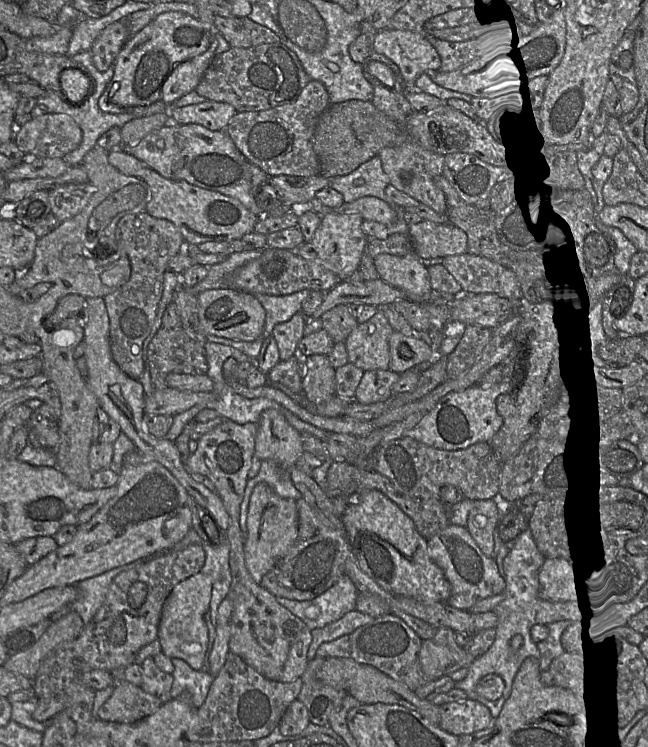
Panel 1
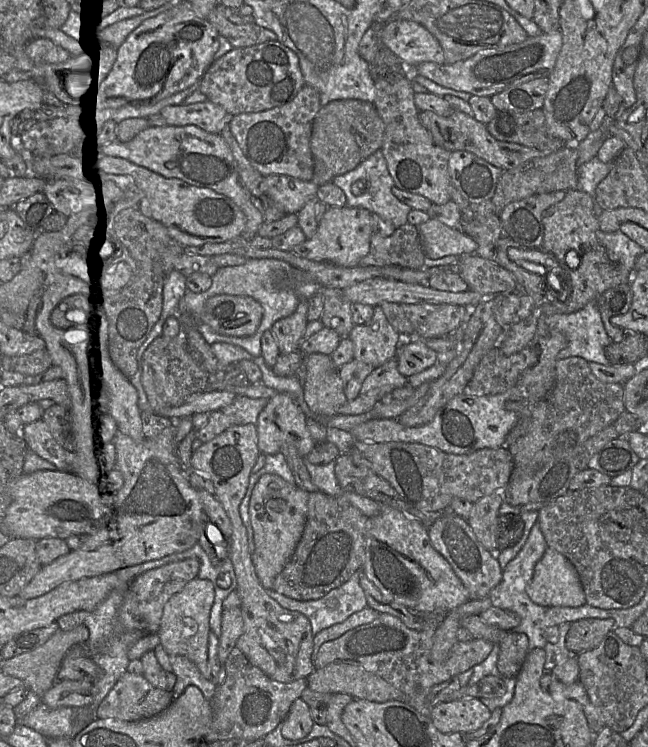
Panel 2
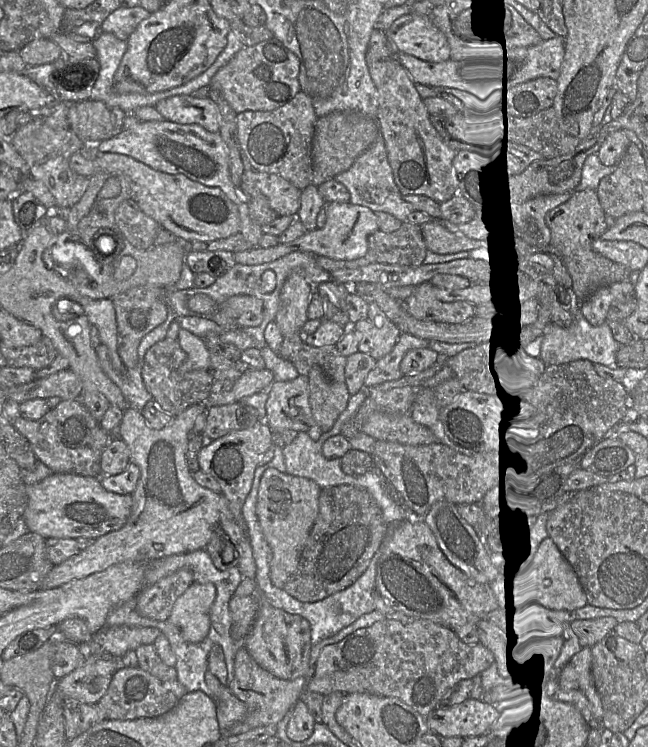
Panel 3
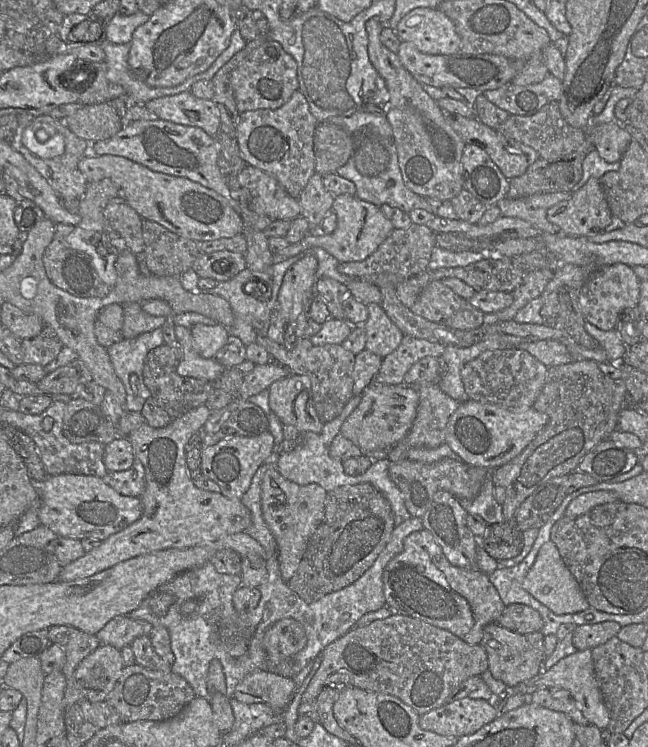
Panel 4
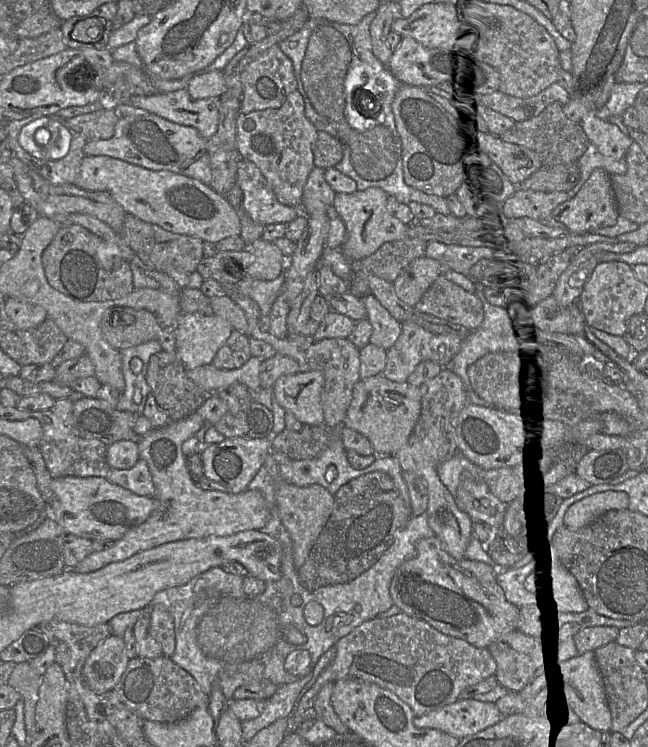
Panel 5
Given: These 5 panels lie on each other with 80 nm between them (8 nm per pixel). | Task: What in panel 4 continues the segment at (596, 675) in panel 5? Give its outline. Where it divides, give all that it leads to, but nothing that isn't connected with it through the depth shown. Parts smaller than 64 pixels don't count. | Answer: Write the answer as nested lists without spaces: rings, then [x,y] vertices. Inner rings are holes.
[[[591,649],[577,651],[576,653],[563,658],[549,670],[542,670],[537,676],[521,682],[515,687],[507,689],[500,695],[508,696],[513,694],[522,694],[531,696],[539,689],[552,687],[559,687],[570,691],[572,698],[576,701],[578,707],[588,722],[595,725],[600,730],[607,730],[610,715],[608,708],[604,703],[600,687],[595,676]]]

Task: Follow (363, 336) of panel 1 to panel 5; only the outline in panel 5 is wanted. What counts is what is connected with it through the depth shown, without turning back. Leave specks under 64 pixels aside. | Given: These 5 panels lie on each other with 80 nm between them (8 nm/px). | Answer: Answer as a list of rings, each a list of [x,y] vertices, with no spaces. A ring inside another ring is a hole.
[[[372,294],[363,297],[362,303],[366,309],[366,318],[372,326],[369,342],[388,351],[401,335],[401,323]]]

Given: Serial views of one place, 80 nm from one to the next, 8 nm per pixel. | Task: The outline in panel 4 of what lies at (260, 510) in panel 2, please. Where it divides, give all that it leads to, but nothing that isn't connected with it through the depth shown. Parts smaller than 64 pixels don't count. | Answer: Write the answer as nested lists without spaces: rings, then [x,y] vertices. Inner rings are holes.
[[[269,468],[261,484],[262,516],[278,548],[278,564],[285,582],[295,574],[308,543],[325,514],[327,491],[319,484],[299,485],[284,478],[276,468]]]

